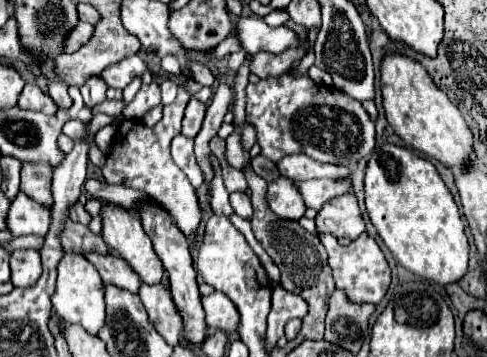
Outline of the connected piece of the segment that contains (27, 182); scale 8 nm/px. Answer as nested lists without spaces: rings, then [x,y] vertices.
[[[24,162],[22,166],[22,182],[20,190],[28,194],[38,204],[46,206],[50,210],[52,206],[52,194],[50,194],[50,178],[52,170],[50,166],[38,166],[38,162]]]

